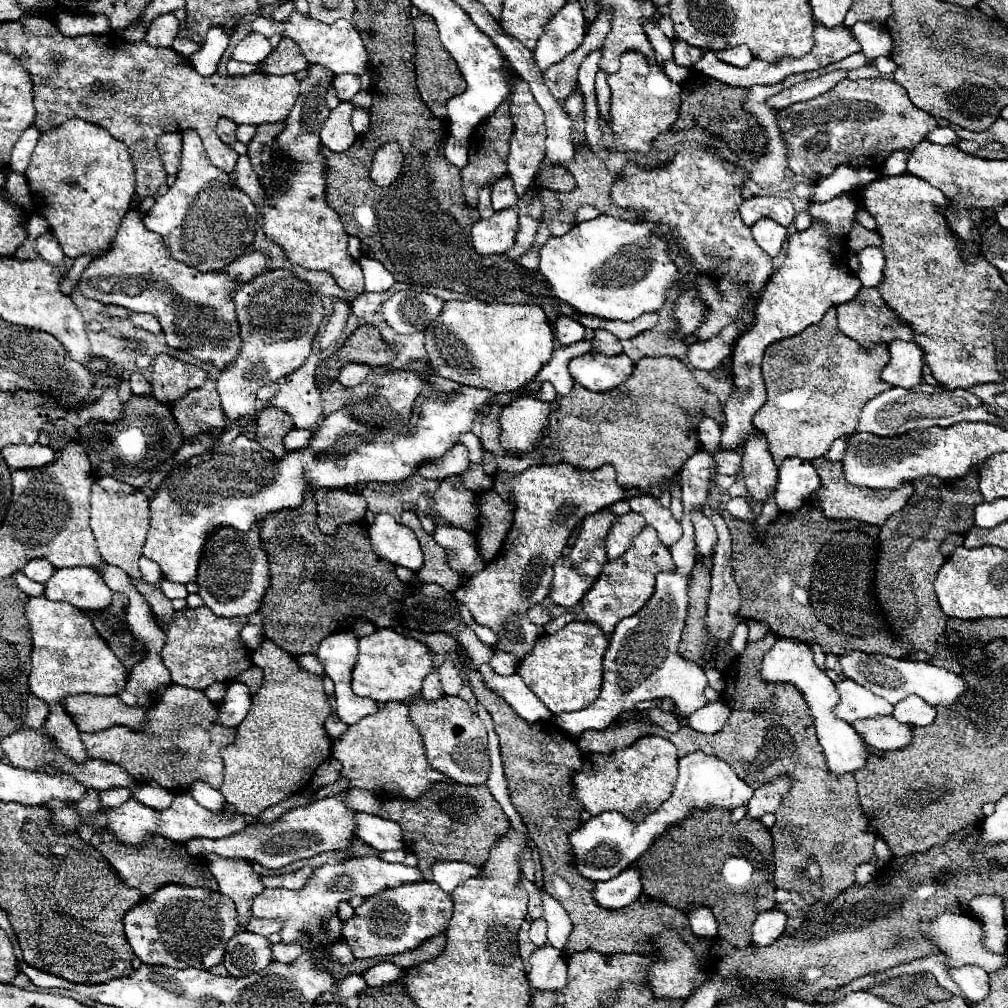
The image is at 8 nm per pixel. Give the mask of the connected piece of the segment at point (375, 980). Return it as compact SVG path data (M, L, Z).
M380 962L380 964L372 966L366 972L362 974L362 978L366 980L366 984L368 986L380 986L382 988L382 986L396 981L405 972L405 969L391 962Z

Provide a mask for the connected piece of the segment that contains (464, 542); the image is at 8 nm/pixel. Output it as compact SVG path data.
M444 524L444 526L436 526L432 536L442 548L446 548L448 564L452 568L456 568L460 572L468 572L470 576L476 574L478 570L484 570L486 562L480 560L474 534L464 532L456 526Z

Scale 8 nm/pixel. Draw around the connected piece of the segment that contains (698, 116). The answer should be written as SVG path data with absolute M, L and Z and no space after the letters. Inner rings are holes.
M692 72L682 82L682 106L680 116L674 124L674 132L688 130L692 126L708 130L712 136L724 140L734 154L740 158L760 158L766 152L766 134L762 126L758 126L756 118L752 118L742 106L748 100L746 88L728 86L724 82L716 82L714 78L708 78L700 72Z

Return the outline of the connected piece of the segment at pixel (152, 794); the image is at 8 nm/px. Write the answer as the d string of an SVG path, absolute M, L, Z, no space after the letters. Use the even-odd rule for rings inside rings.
M156 782L140 784L134 794L136 794L136 800L140 800L142 804L146 804L150 808L156 808L156 810L166 810L172 804L170 792L160 788Z

